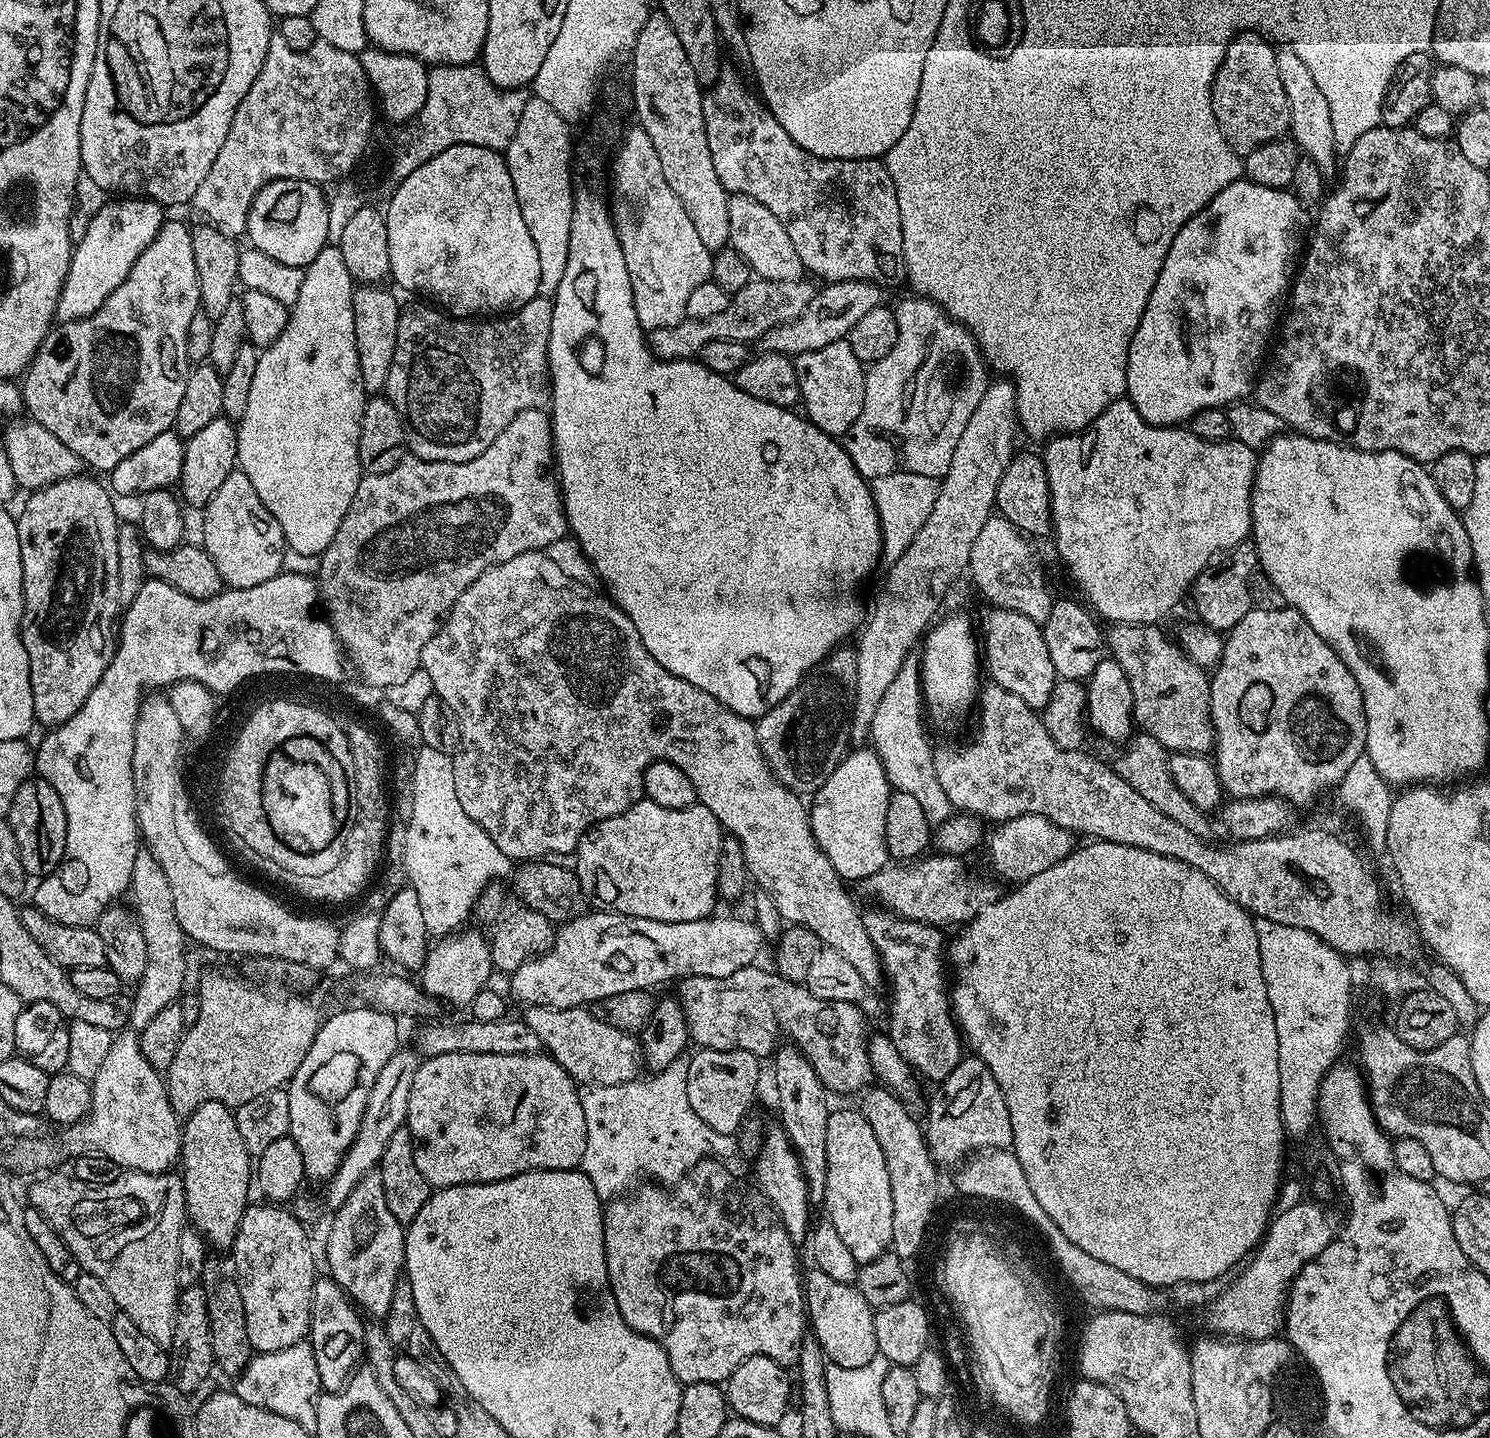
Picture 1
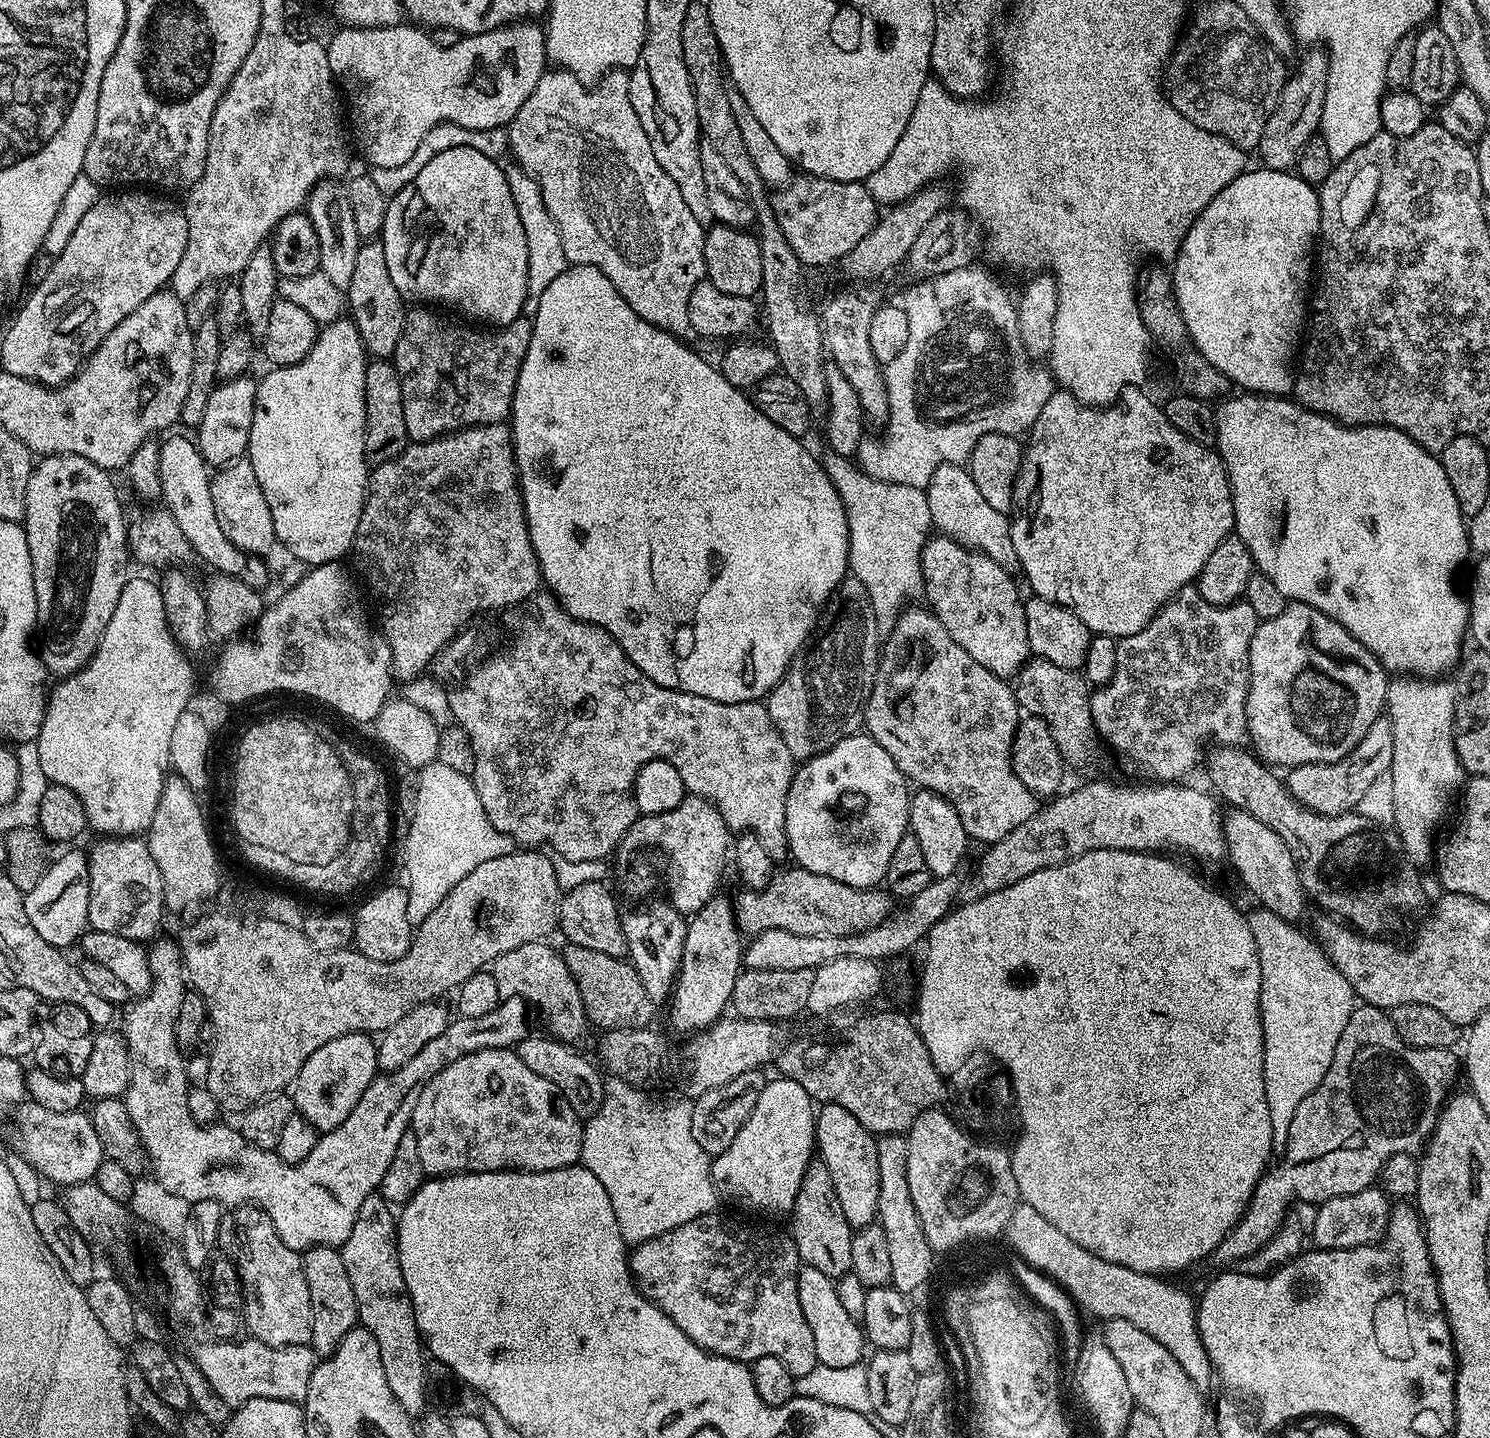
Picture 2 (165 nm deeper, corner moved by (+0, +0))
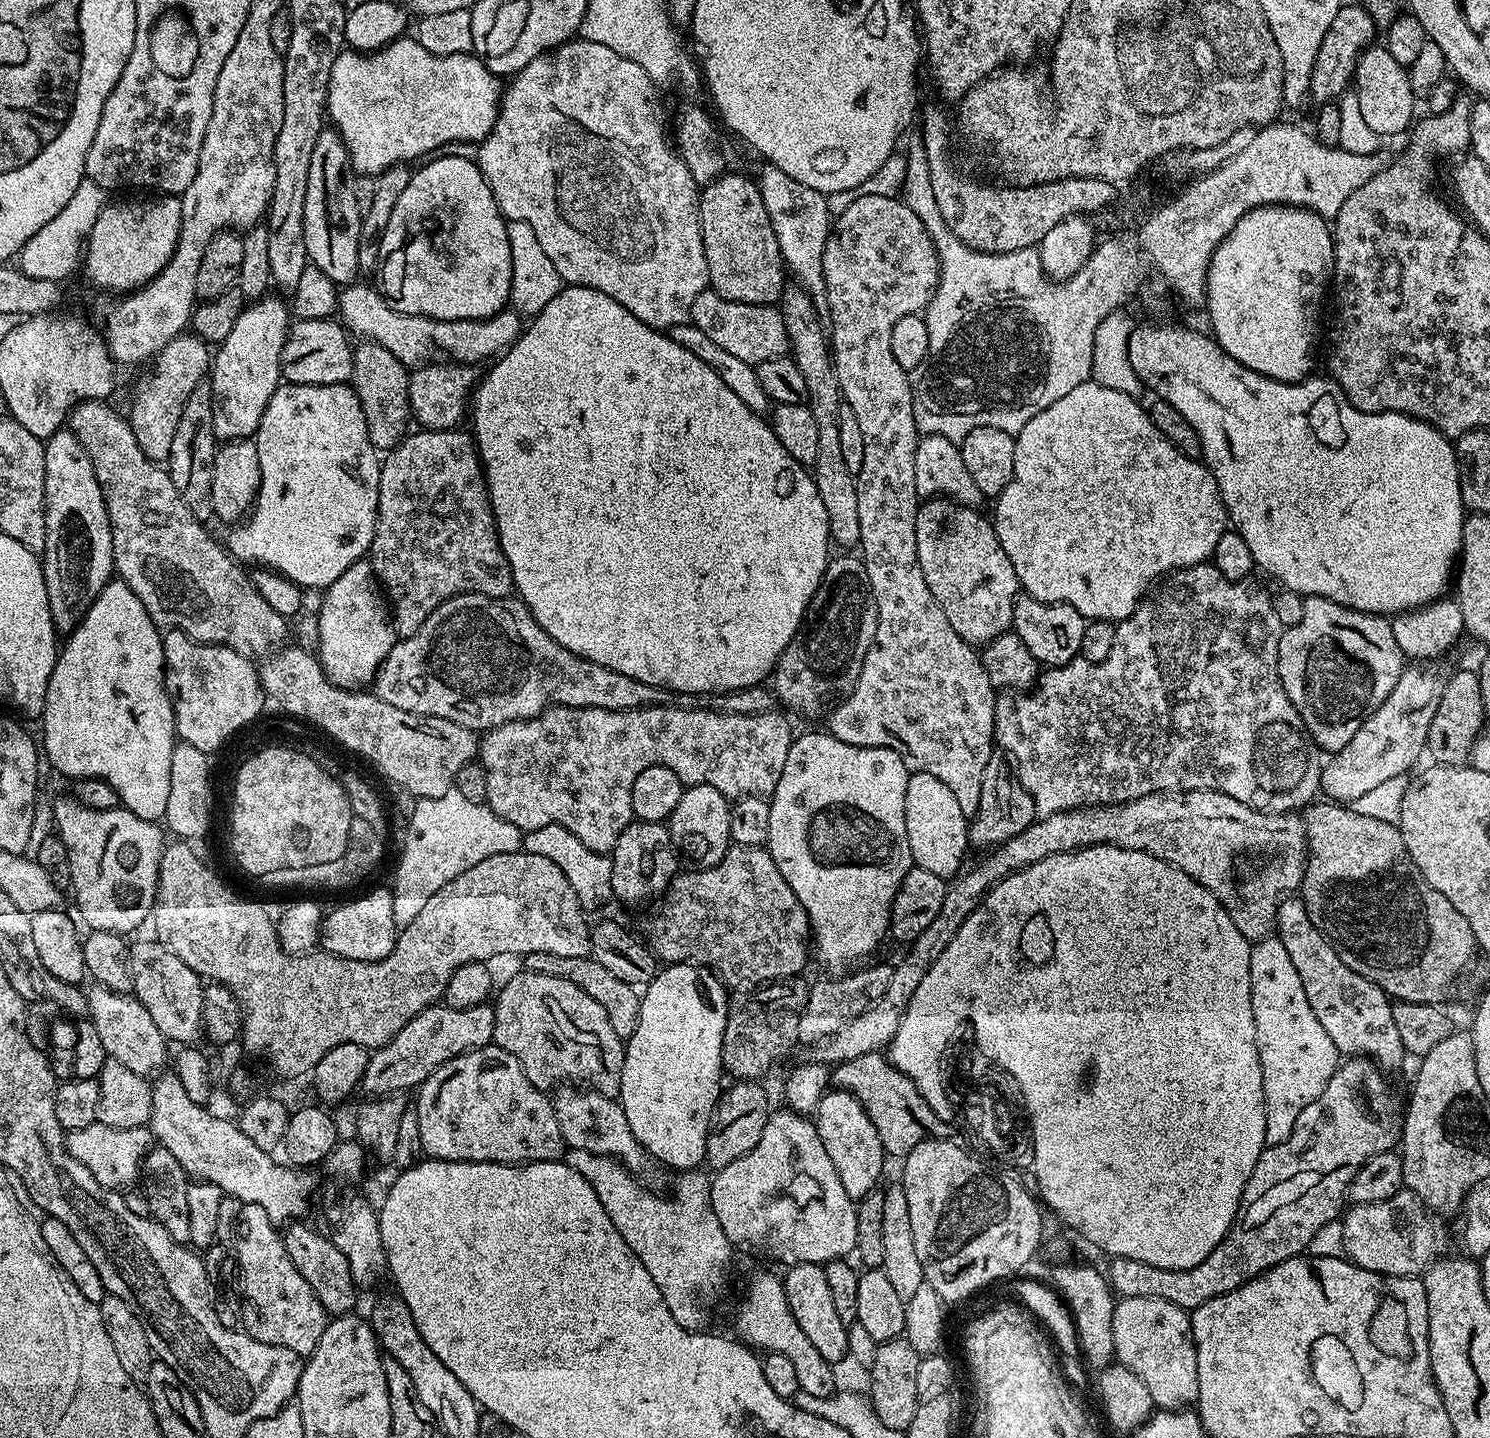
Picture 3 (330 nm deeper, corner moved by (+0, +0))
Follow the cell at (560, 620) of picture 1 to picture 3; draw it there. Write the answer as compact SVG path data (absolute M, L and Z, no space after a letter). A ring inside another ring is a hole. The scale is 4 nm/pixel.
M654 704L650 708L634 708L626 710L602 710L601 708L562 708L553 706L545 708L537 716L529 720L515 720L499 724L496 728L489 728L478 740L478 763L484 767L486 774L486 803L498 818L506 818L506 822L514 822L521 833L533 832L542 826L561 824L578 842L595 852L611 853L614 842L618 842L618 834L626 830L630 822L630 809L628 799L630 790L634 790L634 778L646 770L646 766L666 766L678 774L678 778L686 786L705 784L714 786L729 801L737 800L739 796L771 797L773 790L778 786L778 778L782 778L782 766L786 766L786 754L790 754L790 746L794 739L794 731L788 725L787 715L779 716L776 710L755 712L754 714L730 714L729 712L714 712L711 707L704 708L676 708L667 704Z

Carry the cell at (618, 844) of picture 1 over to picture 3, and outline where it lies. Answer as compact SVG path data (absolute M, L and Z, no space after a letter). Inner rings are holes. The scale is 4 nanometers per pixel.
M693 784L685 787L678 806L674 806L672 815L666 821L672 843L681 853L688 852L693 865L701 868L713 868L727 854L732 844L730 834L730 801L714 786Z

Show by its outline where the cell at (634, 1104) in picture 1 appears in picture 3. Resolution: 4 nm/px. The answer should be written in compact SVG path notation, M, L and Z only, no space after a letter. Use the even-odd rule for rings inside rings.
M574 1148L565 1151L562 1160L574 1170L578 1170L578 1174L582 1174L582 1178L586 1178L590 1186L594 1186L594 1194L598 1194L598 1202L602 1202L606 1214L610 1214L610 1222L614 1222L626 1246L634 1250L638 1262L642 1262L642 1266L650 1270L650 1278L654 1278L658 1290L662 1290L662 1298L670 1314L674 1314L674 1322L678 1322L678 1326L691 1332L707 1329L708 1308L700 1303L703 1302L704 1296L714 1295L716 1288L723 1286L724 1266L734 1255L732 1245L729 1244L718 1218L712 1212L709 1177L707 1175L704 1177L703 1171L700 1170L681 1171L677 1175L680 1177L676 1180L676 1197L667 1200L664 1196L651 1196L646 1189L640 1188L633 1173L609 1156L590 1154L586 1150Z

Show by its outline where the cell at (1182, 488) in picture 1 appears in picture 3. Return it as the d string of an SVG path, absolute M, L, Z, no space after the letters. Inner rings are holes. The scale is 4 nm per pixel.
M1095 379L1088 380L1082 386L1074 386L1074 390L1070 390L1070 394L1058 398L1058 402L1046 406L1046 410L1034 414L1034 418L1030 418L1030 422L1026 422L1026 426L1022 426L1022 430L1015 433L1016 445L1014 446L1014 474L1012 475L1012 481L1008 483L1006 490L1002 490L1002 494L995 497L994 500L994 504L996 504L994 527L998 534L998 542L1002 542L1002 550L1006 550L1006 558L1010 558L1010 562L1014 566L1014 574L1020 579L1021 589L1023 589L1027 595L1038 598L1047 604L1069 604L1070 606L1074 606L1074 610L1078 610L1078 614L1082 614L1085 621L1110 620L1119 622L1125 620L1125 618L1139 606L1140 601L1144 599L1149 589L1161 578L1175 572L1178 568L1189 568L1195 564L1211 561L1218 546L1218 538L1222 538L1222 534L1229 531L1230 528L1228 508L1224 505L1224 499L1218 490L1218 482L1214 478L1212 471L1209 470L1208 465L1201 462L1197 457L1188 456L1182 450L1178 450L1178 446L1174 446L1174 442L1167 440L1162 434L1162 430L1158 430L1158 426L1154 426L1149 409L1147 407L1143 408L1143 406L1139 404L1140 402L1137 397L1131 396L1130 394L1122 394L1122 390L1110 390L1110 386L1097 384Z

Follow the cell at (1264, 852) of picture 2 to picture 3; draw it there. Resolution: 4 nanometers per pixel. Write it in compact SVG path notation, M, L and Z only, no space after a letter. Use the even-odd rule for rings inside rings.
M1303 899L1280 901L1276 908L1274 932L1282 946L1286 946L1286 954L1290 954L1298 978L1302 978L1314 1016L1322 1022L1322 1028L1330 1034L1337 1050L1348 1058L1367 1058L1384 1070L1398 1067L1406 1059L1406 1053L1394 1026L1393 1001L1384 989L1362 978L1362 974L1350 970L1350 966L1342 962L1336 945L1324 937L1314 922L1310 922Z

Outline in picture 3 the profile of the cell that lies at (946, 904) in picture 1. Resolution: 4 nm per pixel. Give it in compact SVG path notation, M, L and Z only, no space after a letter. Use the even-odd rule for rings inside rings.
M732 844L727 854L713 868L697 867L692 871L696 872L681 871L668 883L668 889L662 893L658 900L660 913L648 924L649 938L647 937L646 943L651 948L652 954L657 961L663 962L665 965L691 962L711 966L718 973L720 979L724 981L725 985L728 986L733 986L732 984L763 986L774 980L783 980L785 976L800 976L803 973L804 963L807 962L808 956L810 960L810 925L808 915L802 906L802 902L798 902L794 890L790 890L786 878L782 878L778 866L774 866L774 858L768 852L767 847Z

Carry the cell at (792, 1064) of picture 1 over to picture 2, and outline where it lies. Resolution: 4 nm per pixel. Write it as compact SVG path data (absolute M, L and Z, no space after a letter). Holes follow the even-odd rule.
M816 1160L808 1165L790 1219L792 1219L790 1235L799 1252L801 1263L814 1266L816 1270L835 1280L851 1271L853 1259L850 1246L854 1230L849 1226L842 1206L839 1205L833 1180L823 1161Z

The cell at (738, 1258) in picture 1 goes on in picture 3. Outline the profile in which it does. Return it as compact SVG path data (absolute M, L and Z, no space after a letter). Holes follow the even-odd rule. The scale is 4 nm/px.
M764 1272L753 1278L752 1285L748 1288L748 1297L736 1308L736 1332L735 1335L743 1343L761 1353L777 1352L790 1358L798 1373L800 1391L814 1394L814 1398L826 1398L837 1391L838 1384L832 1381L833 1365L822 1358L822 1354L810 1343L810 1338L806 1338L802 1326L798 1326L794 1314L790 1314L790 1302L786 1300L784 1281L779 1275L771 1276Z

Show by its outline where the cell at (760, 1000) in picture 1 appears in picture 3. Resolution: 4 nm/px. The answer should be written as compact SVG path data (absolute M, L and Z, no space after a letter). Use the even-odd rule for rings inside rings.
M883 1051L862 1054L862 1058L835 1065L831 1069L830 1080L839 1091L849 1092L858 1098L870 1122L874 1122L874 1130L878 1130L878 1138L889 1157L903 1158L910 1150L914 1150L914 1146L918 1146L918 1142L929 1137L948 1138L953 1135L953 1125L942 1122L942 1118L930 1110L922 1094L918 1094L914 1082L910 1082L906 1074L895 1068Z

